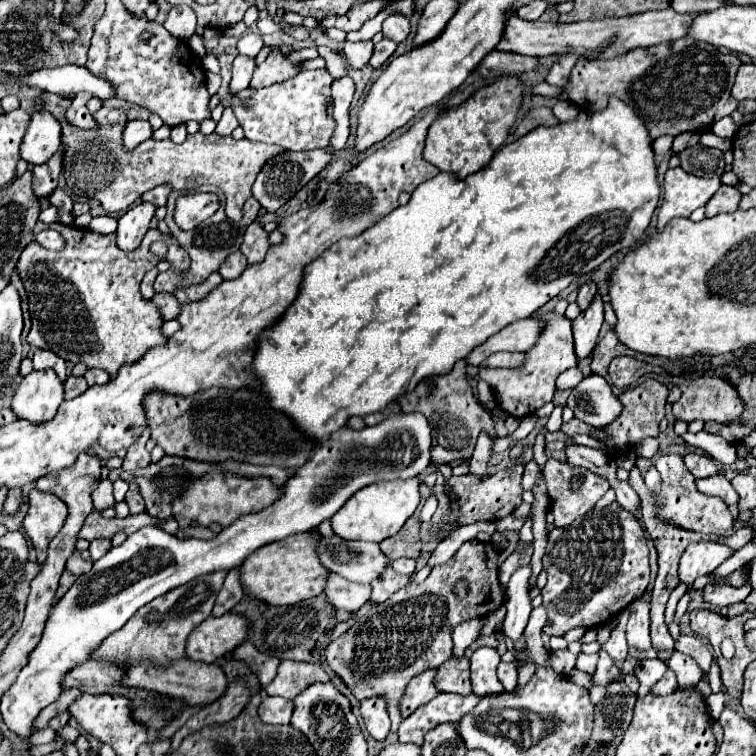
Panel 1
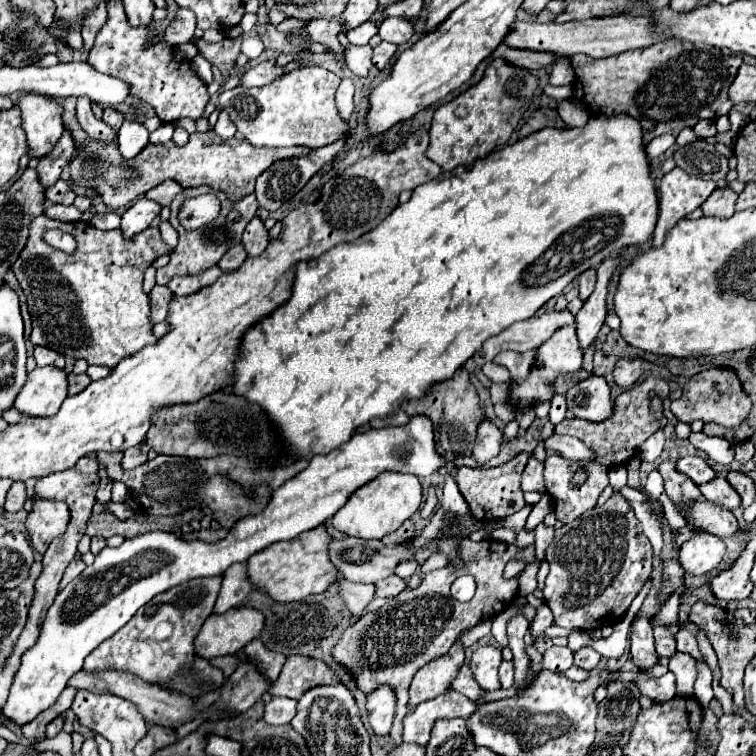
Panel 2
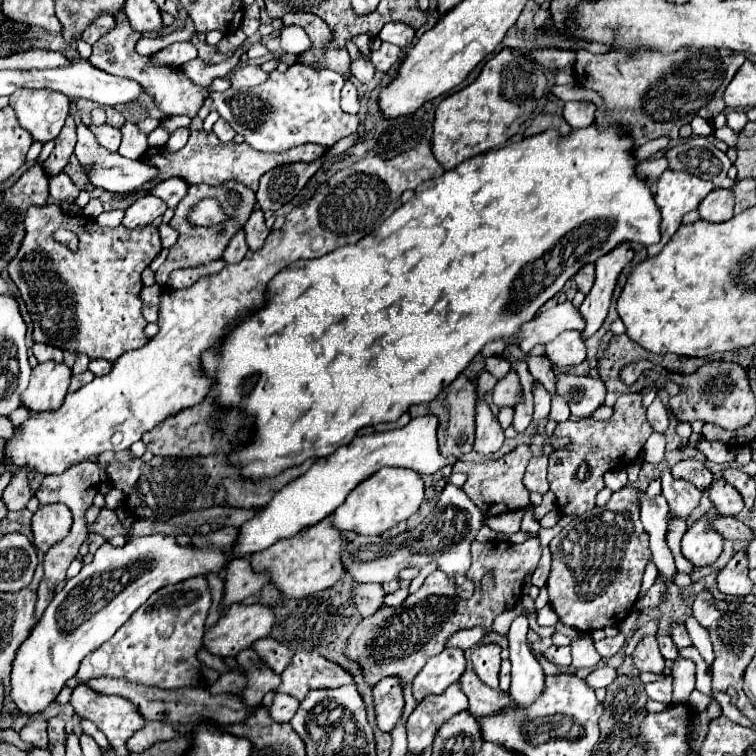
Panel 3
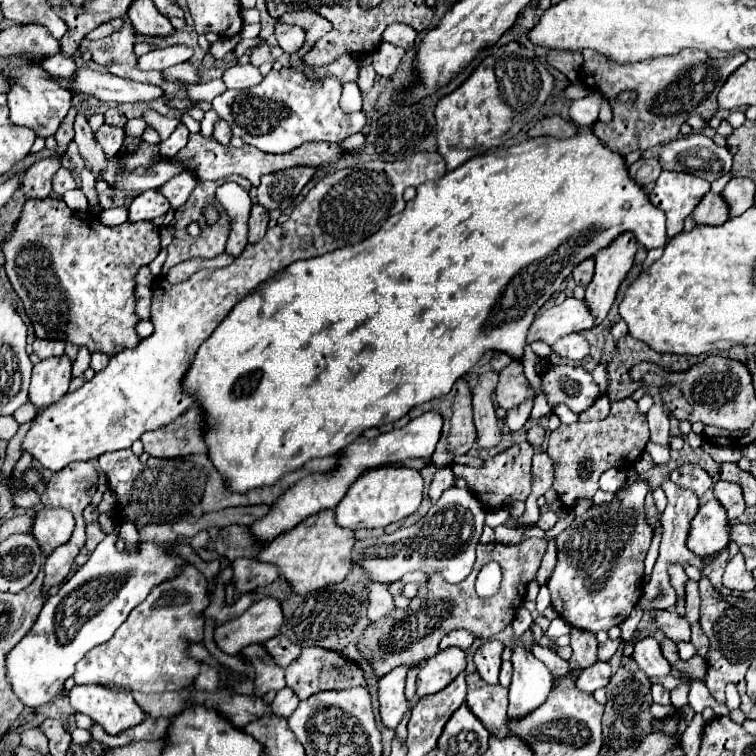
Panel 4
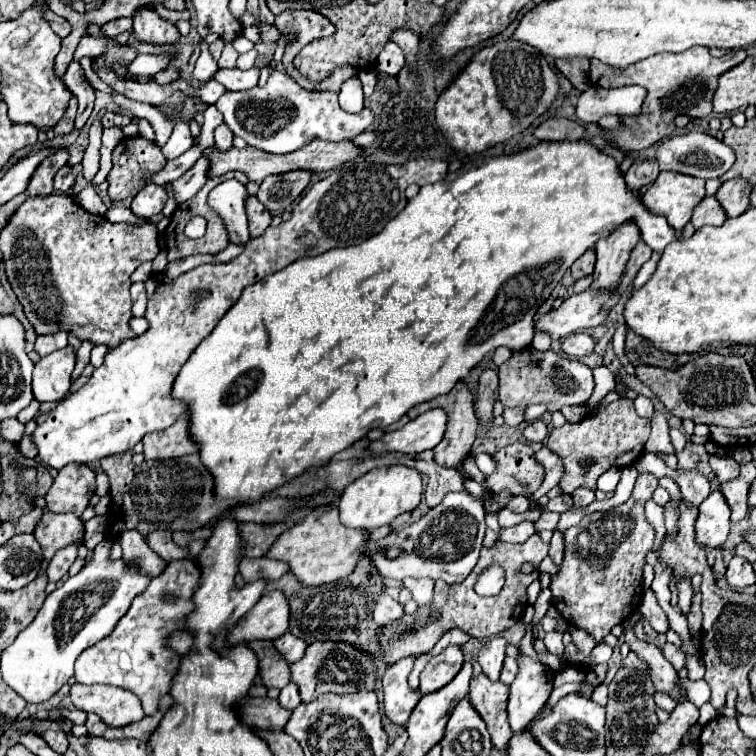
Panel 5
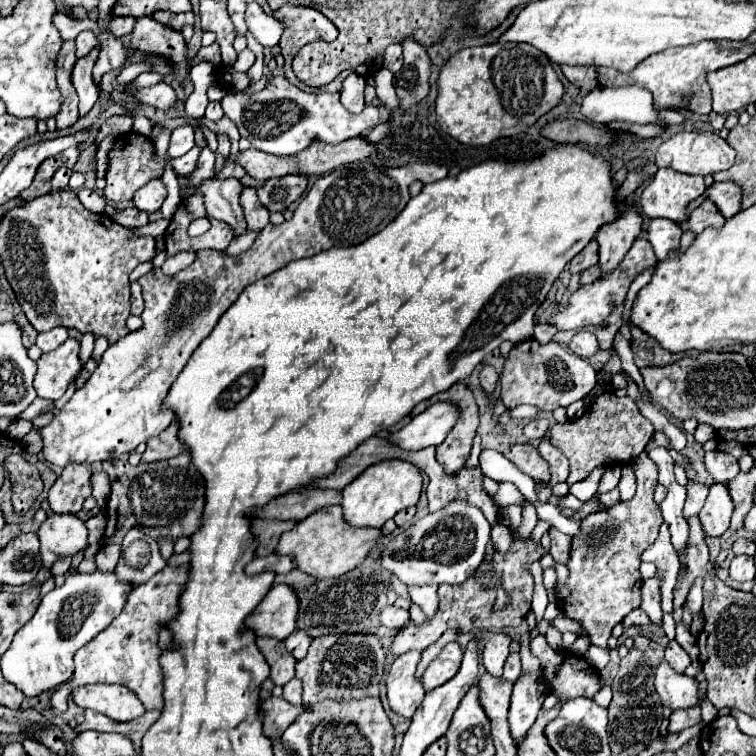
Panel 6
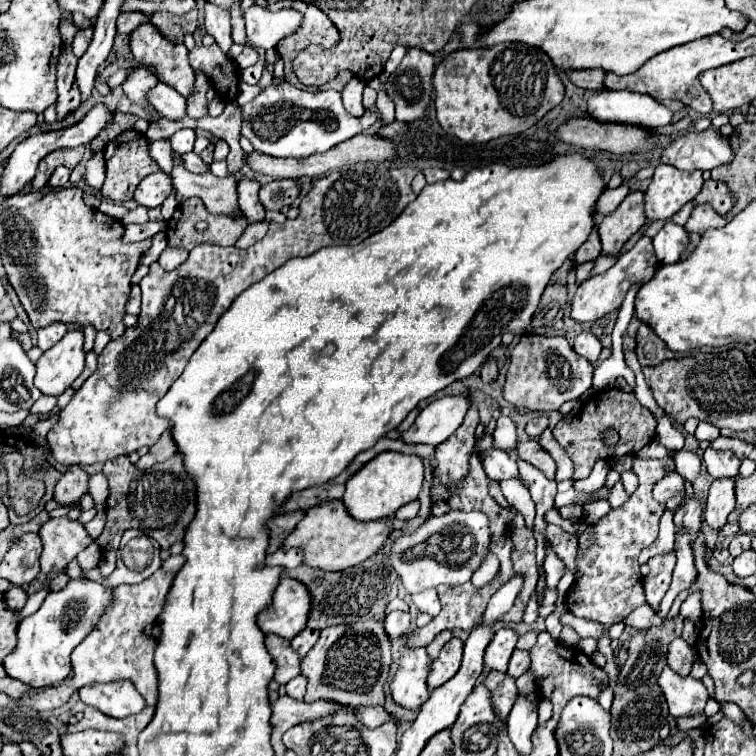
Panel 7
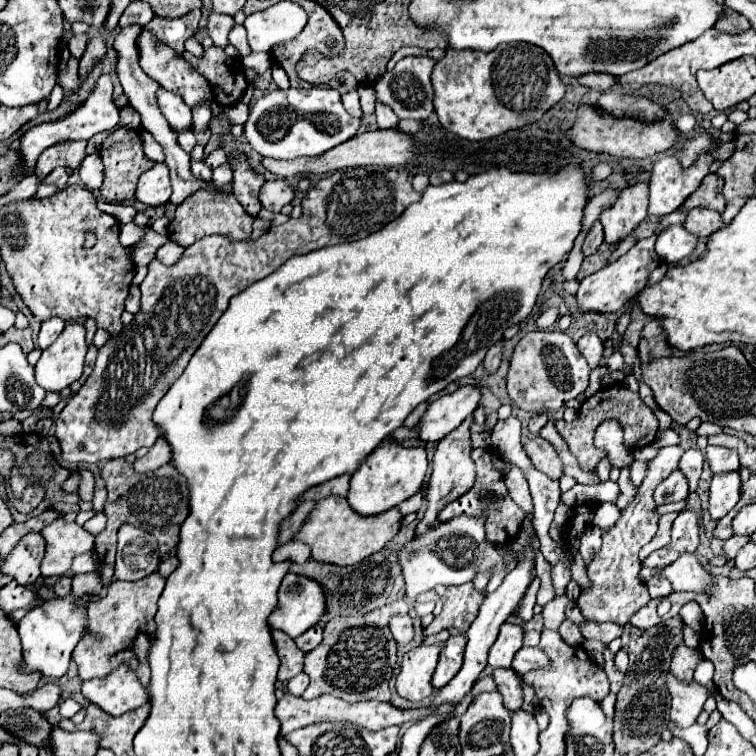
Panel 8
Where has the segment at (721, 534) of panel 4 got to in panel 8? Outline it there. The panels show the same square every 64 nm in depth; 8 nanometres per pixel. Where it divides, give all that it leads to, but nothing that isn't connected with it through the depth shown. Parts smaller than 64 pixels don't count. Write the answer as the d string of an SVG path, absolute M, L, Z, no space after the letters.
M730 472L730 474L720 474L714 476L710 484L710 504L708 512L714 522L722 520L740 500L740 474Z

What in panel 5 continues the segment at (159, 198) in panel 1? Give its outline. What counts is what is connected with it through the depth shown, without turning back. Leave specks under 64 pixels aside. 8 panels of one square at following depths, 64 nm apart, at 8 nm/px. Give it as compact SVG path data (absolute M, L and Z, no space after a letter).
M203 154L186 174L182 174L178 180L174 180L170 184L176 204L186 202L188 198L192 198L204 186L204 182L208 180L206 170L208 170L208 158Z

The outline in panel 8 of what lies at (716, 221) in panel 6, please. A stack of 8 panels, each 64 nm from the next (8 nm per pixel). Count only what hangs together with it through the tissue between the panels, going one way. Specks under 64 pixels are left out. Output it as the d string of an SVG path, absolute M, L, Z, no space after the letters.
M694 208L688 212L688 218L684 222L684 228L688 232L692 232L694 236L698 238L706 238L710 236L712 232L720 230L724 226L722 222L722 216L714 210L708 210L708 208Z

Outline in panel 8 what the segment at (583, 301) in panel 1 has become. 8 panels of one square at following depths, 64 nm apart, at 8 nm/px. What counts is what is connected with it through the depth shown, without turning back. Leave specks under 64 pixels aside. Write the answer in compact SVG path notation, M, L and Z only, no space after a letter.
M598 220L598 222L594 222L594 226L590 228L588 236L584 238L582 254L584 254L584 256L592 256L592 254L598 250L598 246L602 244L602 240L604 240L604 236L602 236L602 224L600 224L600 220Z

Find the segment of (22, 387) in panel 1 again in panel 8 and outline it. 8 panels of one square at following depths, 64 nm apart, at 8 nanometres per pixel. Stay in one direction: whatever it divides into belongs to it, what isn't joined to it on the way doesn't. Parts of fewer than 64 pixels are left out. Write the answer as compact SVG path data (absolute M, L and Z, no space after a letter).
M68 324L58 340L42 352L36 364L36 384L46 392L62 392L82 376L86 350L84 326Z

